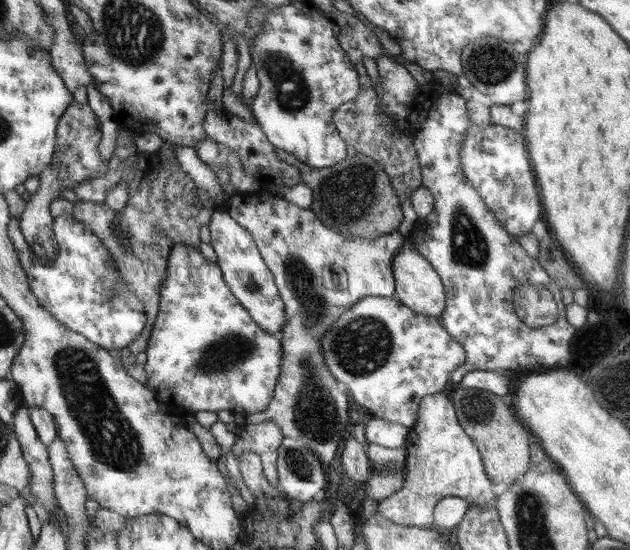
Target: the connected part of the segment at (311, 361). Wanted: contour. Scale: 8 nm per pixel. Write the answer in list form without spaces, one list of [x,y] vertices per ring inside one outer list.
[[[267,187],[255,192],[237,193],[228,201],[225,210],[252,235],[264,262],[273,274],[285,307],[285,323],[278,335],[282,345],[280,376],[274,387],[274,394],[265,411],[244,416],[242,423],[277,423],[284,437],[304,443],[326,466],[335,457],[339,441],[347,436],[349,395],[327,367],[320,339],[354,303],[364,297],[395,297],[396,285],[391,264],[395,253],[402,248],[406,238],[396,230],[387,235],[380,235],[377,239],[345,239],[334,228],[327,227],[317,219],[313,211],[289,203]]]

